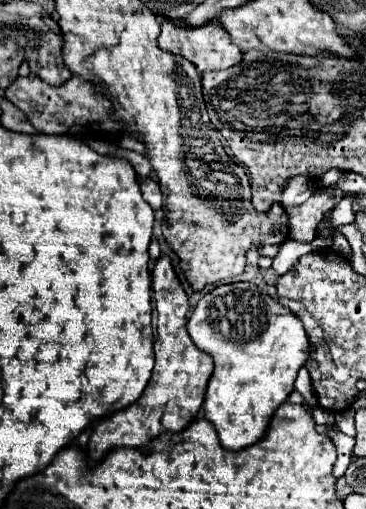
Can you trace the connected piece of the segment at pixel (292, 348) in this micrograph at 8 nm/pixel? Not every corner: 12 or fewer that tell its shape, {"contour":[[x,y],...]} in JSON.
{"contour":[[218,285],[188,335],[214,359],[202,407],[220,443],[262,439],[310,355],[258,285]]}

